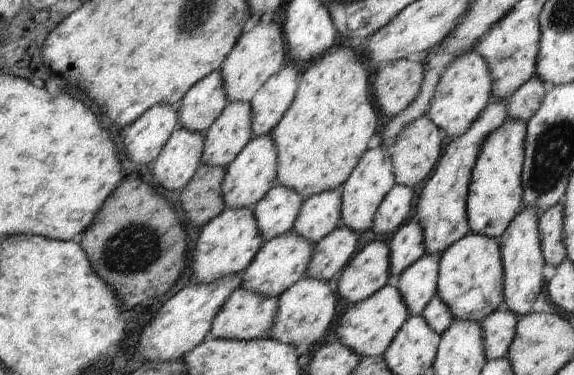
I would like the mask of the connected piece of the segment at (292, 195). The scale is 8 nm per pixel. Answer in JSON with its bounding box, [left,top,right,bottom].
[253,183,303,242]

